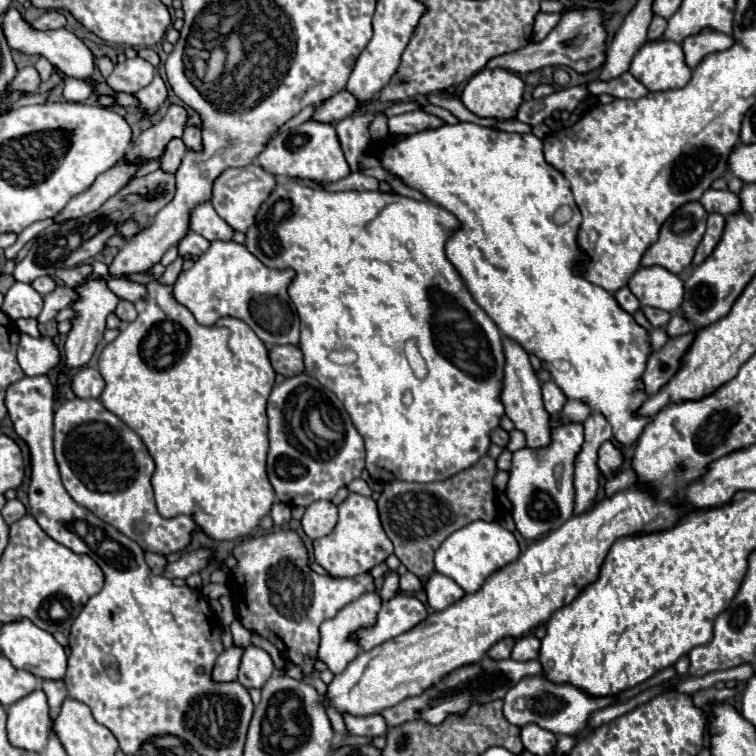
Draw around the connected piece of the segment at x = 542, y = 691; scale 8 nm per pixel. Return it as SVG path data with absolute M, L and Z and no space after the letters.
M543 672L539 676L525 676L519 684L515 684L503 698L505 702L505 718L515 724L515 726L527 726L527 724L537 724L557 736L561 734L577 734L581 732L591 714L595 710L607 708L617 700L617 696L587 696L587 692L579 692L579 688L571 688L571 684L555 684L551 680L547 680L547 676L543 676Z

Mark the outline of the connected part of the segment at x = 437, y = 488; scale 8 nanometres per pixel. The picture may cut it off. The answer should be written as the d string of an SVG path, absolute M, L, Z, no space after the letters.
M483 456L475 466L443 482L419 484L419 482L393 480L385 484L377 500L381 524L387 536L395 544L395 556L401 560L403 566L407 566L409 572L413 572L421 580L427 580L435 572L435 566L433 566L435 548L439 548L439 544L443 544L443 540L451 536L451 532L475 520L485 520L485 522L499 520L497 502L493 510L493 500L495 500L493 476L495 474L497 474L497 460L491 456Z

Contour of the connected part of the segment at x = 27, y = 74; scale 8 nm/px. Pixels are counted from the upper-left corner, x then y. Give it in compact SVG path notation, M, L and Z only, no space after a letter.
M27 66L23 70L19 70L19 74L15 76L13 84L9 86L9 90L23 90L23 92L35 92L41 84L41 78L39 78L39 72L33 68L33 66Z

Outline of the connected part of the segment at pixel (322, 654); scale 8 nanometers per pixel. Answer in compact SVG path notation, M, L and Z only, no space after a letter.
M367 592L363 594L361 598L357 598L355 602L349 602L345 608L341 608L337 612L337 616L333 616L331 620L325 620L319 628L319 634L321 634L321 640L319 640L319 648L317 648L317 660L325 662L327 668L333 672L333 674L339 674L345 670L345 666L361 652L359 648L359 642L353 638L353 634L359 630L359 628L371 628L371 624L375 624L377 620L377 612L381 608L381 598L377 592Z

